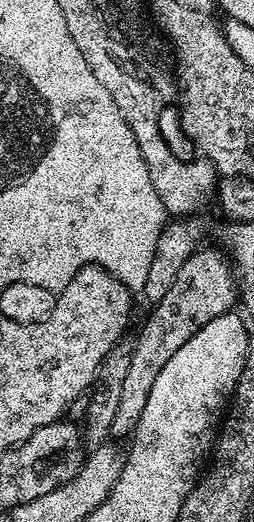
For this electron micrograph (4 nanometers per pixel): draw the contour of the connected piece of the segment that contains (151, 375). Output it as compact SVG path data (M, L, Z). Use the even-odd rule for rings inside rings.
M196 249L194 254L189 255L185 261L181 262L181 272L177 272L177 280L173 280L173 288L161 296L161 300L154 303L151 315L143 322L143 327L139 330L139 339L134 339L131 348L131 359L129 360L129 372L125 372L125 381L121 388L121 397L117 400L117 412L113 415L110 437L115 440L123 440L134 435L137 424L141 420L141 412L145 412L145 404L149 400L149 392L153 392L153 383L157 381L161 368L169 364L170 358L181 348L181 344L186 344L188 340L209 320L217 320L217 316L232 313L233 305L237 302L237 275L229 261L228 255L222 249L203 250Z

